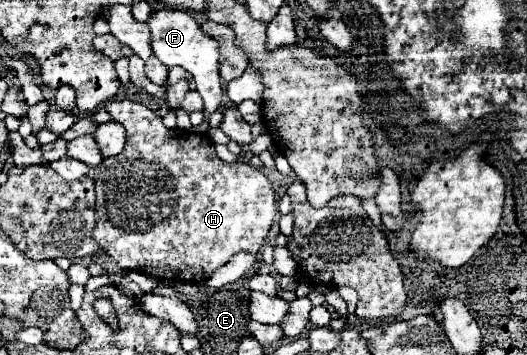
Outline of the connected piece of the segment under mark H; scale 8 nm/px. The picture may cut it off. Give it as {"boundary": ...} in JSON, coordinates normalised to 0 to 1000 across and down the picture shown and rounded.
{"boundary":[[[213,282],[197,299],[197,310],[213,327],[216,344],[224,344],[239,361],[239,411],[224,439],[197,445],[190,456],[190,468],[175,473],[175,501],[178,501],[178,518],[182,518],[182,642],[178,642],[175,670],[190,687],[190,699],[197,699],[228,744],[228,755],[262,761],[269,772],[307,783],[307,789],[376,800],[387,783],[395,783],[406,761],[425,749],[444,715],[452,715],[459,704],[486,715],[497,699],[497,687],[509,665],[509,648],[520,625],[520,603],[524,603],[524,546],[520,546],[520,530],[516,530],[505,490],[497,490],[490,473],[474,468],[471,456],[444,456],[444,462],[421,456],[410,434],[406,400],[391,377],[376,377],[376,372],[364,372],[364,366],[342,366],[342,361],[319,366],[307,349],[307,332],[300,321],[292,321],[285,304],[277,304],[269,293],[258,293],[250,282]]]}

